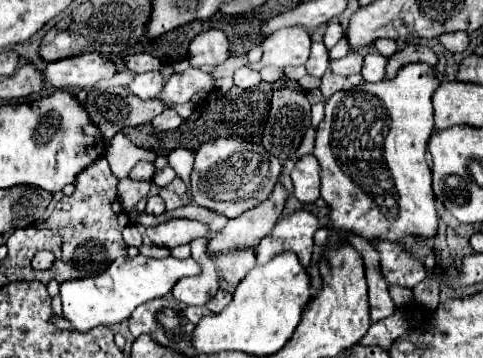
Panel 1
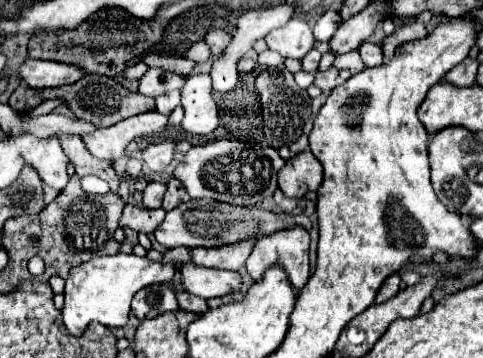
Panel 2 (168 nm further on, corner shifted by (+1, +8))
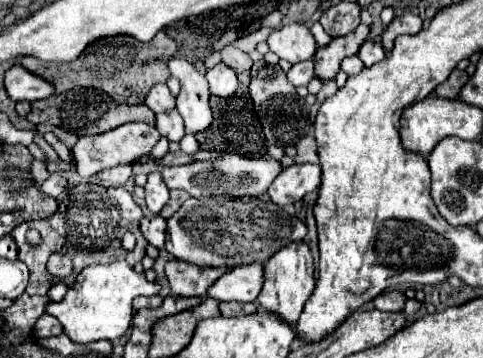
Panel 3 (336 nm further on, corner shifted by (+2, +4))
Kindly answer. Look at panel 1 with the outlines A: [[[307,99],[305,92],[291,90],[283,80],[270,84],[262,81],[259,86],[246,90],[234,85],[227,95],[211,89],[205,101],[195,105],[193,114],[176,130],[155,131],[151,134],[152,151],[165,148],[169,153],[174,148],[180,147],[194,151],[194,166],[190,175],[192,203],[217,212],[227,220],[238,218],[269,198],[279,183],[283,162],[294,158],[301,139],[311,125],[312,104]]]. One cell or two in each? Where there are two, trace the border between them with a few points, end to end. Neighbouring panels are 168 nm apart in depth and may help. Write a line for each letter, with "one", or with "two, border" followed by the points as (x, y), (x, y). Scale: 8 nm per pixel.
A: two, border (195, 151), (210, 138), (240, 138), (258, 143), (282, 162)

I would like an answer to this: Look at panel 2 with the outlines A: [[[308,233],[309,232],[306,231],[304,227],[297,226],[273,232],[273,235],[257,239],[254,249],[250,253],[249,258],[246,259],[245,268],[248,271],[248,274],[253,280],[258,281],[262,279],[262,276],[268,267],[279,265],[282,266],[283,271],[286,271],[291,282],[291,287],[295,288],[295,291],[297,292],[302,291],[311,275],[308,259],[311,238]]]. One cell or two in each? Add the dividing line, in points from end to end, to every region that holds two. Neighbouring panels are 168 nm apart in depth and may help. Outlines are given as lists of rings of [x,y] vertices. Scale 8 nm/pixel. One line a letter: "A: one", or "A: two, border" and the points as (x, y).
A: one

